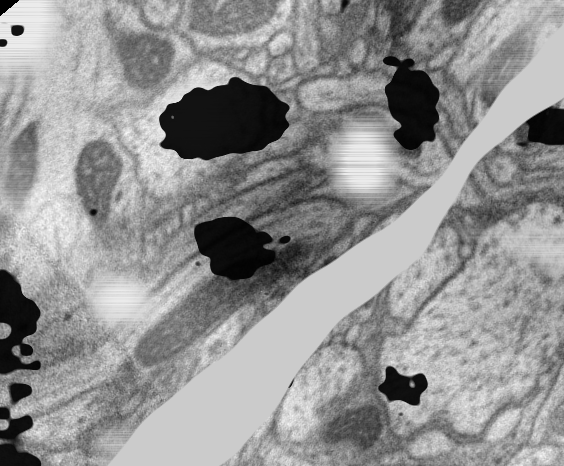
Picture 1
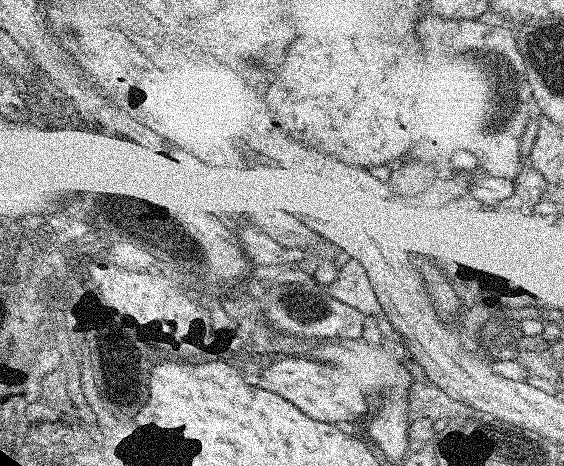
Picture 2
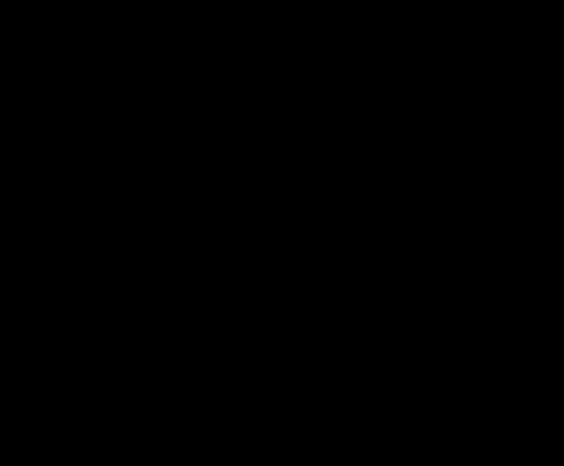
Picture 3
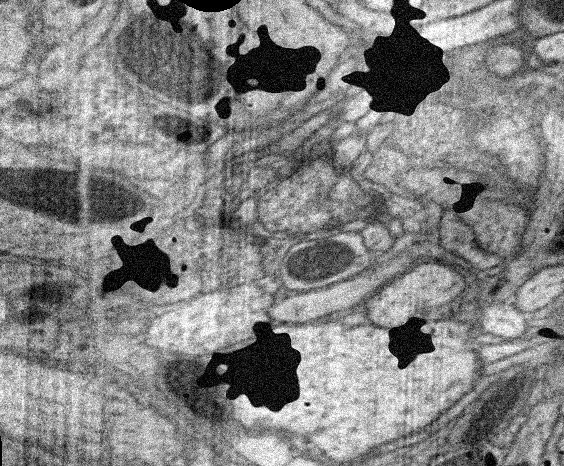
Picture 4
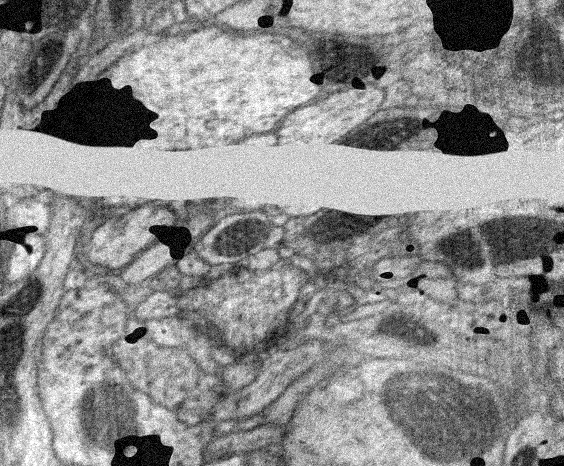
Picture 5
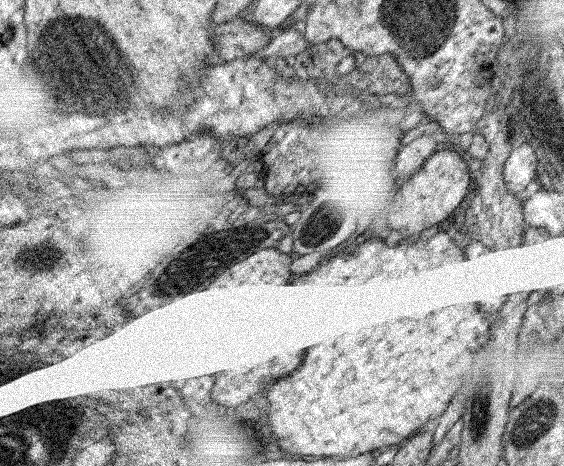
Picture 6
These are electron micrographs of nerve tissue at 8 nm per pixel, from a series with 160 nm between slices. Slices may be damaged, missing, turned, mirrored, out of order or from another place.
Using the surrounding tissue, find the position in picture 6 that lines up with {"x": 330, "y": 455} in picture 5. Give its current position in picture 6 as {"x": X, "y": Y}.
{"x": 196, "y": 17}

